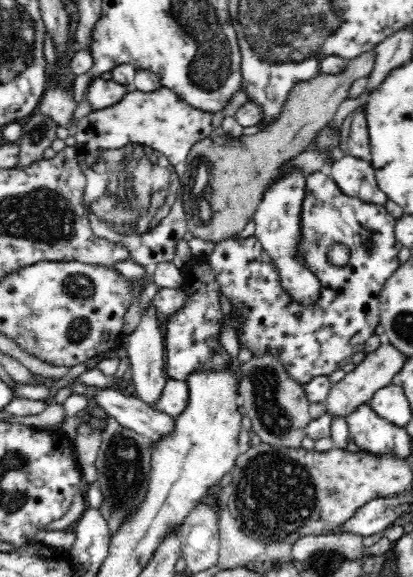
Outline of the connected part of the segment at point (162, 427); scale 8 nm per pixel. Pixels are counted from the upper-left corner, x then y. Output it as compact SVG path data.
M71 381L68 387L75 394L93 398L98 406L106 410L107 416L112 416L121 425L151 441L157 441L172 431L174 417L155 410L137 396L125 395L111 387L99 388L77 381Z

